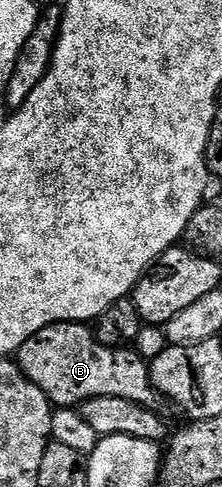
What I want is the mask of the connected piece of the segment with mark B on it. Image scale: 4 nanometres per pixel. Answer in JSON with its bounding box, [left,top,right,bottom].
[22,322,149,406]

